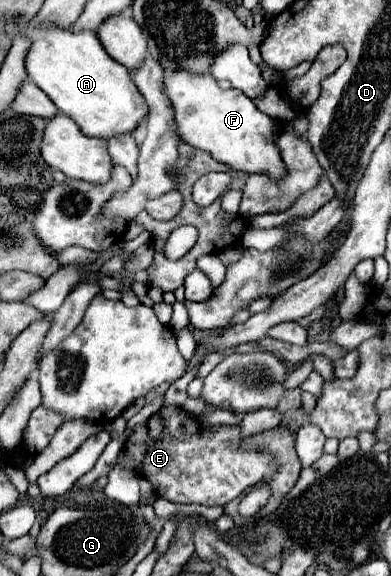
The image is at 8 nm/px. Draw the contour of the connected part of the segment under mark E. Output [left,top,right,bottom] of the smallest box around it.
[122,404,276,506]

